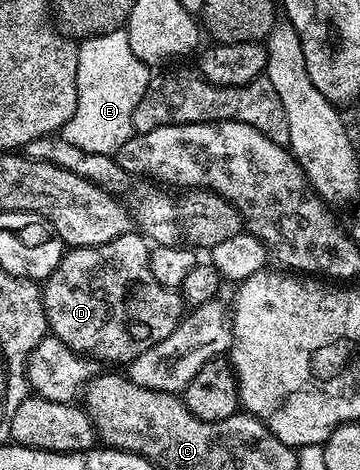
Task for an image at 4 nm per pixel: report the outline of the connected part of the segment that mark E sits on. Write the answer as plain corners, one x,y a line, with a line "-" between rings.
125,29
81,39
78,42
76,112
63,124
60,137
68,140
68,144
76,144
85,154
117,155
118,149
135,135
132,112
148,88
151,73
151,67
132,52

